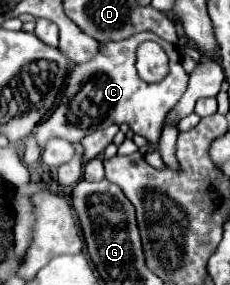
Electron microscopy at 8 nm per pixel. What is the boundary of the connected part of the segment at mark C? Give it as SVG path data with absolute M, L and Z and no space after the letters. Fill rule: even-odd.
M138 32L120 42L100 44L92 60L74 64L68 70L66 90L58 108L50 114L48 120L40 122L34 130L38 144L44 146L46 140L52 136L64 138L68 142L80 142L88 132L96 132L100 128L106 128L108 124L122 124L122 122L126 122L134 134L144 136L148 142L158 140L166 114L172 110L172 106L178 104L178 100L182 98L188 86L188 74L184 72L180 60L182 60L180 50L166 40L160 40L154 32ZM144 40L158 42L170 58L170 72L162 82L146 84L136 74L134 52L136 52L136 46Z

